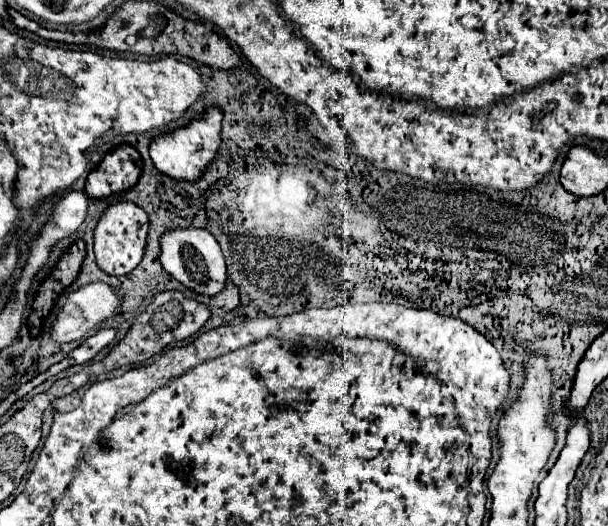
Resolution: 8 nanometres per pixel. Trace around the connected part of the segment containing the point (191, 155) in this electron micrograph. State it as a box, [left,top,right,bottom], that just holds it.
[149,109,221,181]

